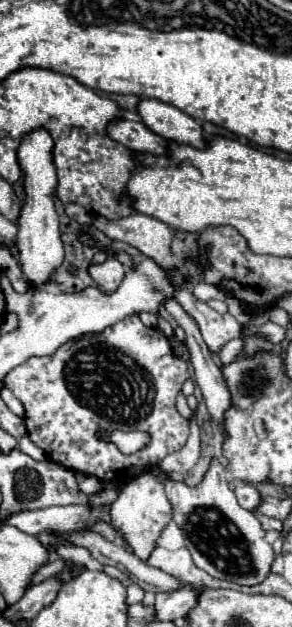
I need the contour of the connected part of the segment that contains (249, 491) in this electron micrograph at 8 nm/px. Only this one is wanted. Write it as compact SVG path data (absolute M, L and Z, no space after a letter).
M239 483L235 487L235 495L237 495L239 505L249 511L255 511L257 505L261 503L261 495L255 491L255 487L251 483Z

